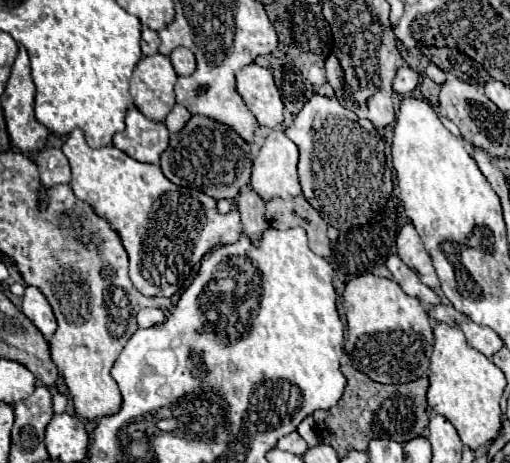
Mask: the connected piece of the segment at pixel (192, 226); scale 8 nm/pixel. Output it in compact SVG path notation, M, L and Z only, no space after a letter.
M75 129L65 145L61 147L65 157L71 163L73 181L71 187L75 195L87 203L99 217L107 219L111 229L119 235L127 255L129 255L129 279L137 287L139 293L145 297L175 297L179 291L183 291L185 283L191 277L191 271L201 263L203 255L207 255L211 249L219 245L235 243L241 237L241 225L239 225L239 211L233 209L227 215L221 215L217 211L217 201L203 191L195 189L183 189L179 185L173 185L161 171L159 165L139 163L119 151L117 147L101 147L91 149L83 137L81 129Z

